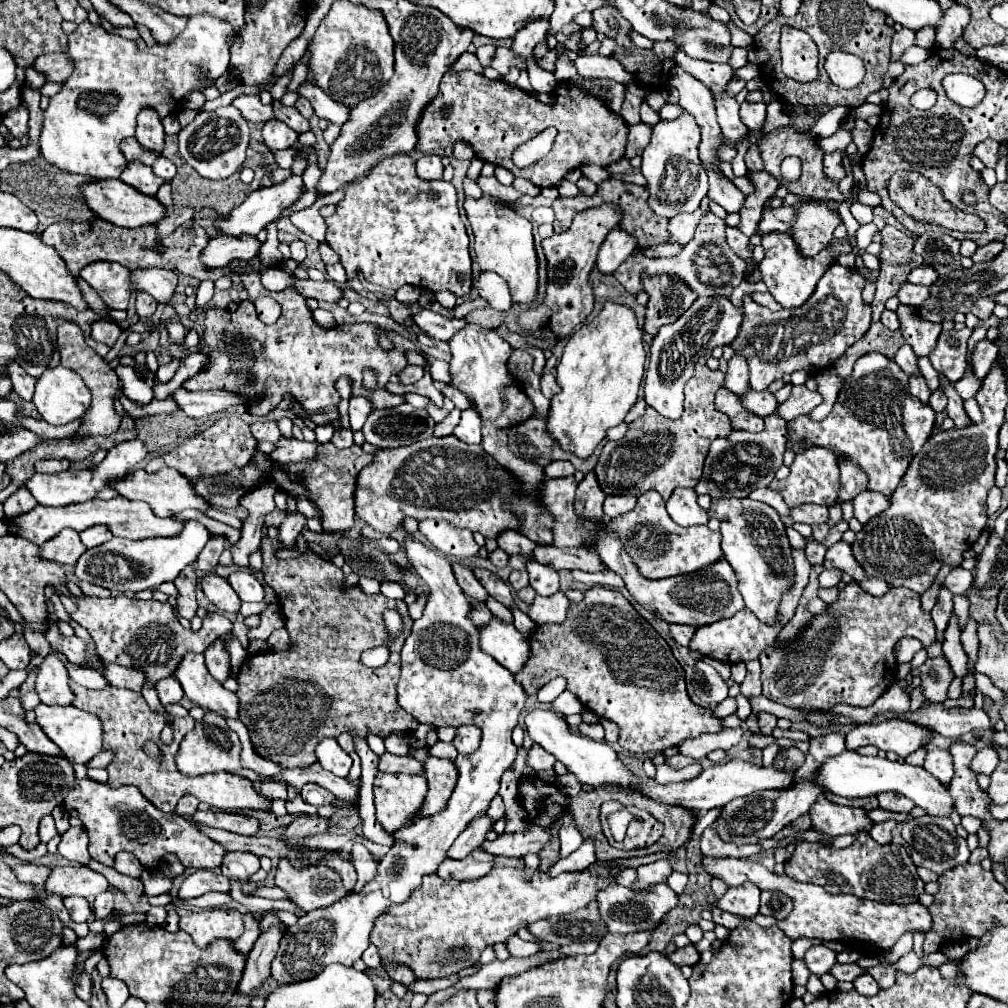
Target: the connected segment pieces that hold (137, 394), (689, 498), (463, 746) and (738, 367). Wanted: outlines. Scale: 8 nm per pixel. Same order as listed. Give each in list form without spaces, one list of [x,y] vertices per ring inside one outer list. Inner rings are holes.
[[[118,366],[116,374],[122,380],[122,396],[126,396],[134,404],[142,404],[142,406],[146,406],[154,400],[152,388],[134,374],[132,366]]]
[[[676,488],[666,502],[666,510],[670,518],[680,524],[680,526],[698,526],[698,524],[708,524],[706,510],[702,510],[696,502],[698,494],[694,488]]]
[[[458,726],[452,744],[460,754],[470,754],[470,752],[478,750],[478,736],[480,736],[478,728],[474,728],[474,726]]]
[[[734,354],[732,360],[728,362],[728,370],[726,370],[722,388],[730,390],[734,394],[748,390],[748,364],[746,364],[746,360],[742,360],[742,356]]]

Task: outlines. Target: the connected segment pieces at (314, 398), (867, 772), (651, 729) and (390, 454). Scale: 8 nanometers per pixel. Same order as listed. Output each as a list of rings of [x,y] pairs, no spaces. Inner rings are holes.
[[[288,286],[282,292],[270,292],[268,296],[274,298],[282,308],[278,322],[272,326],[264,324],[258,318],[252,302],[240,302],[236,312],[222,308],[208,308],[204,312],[206,326],[198,348],[202,354],[206,354],[210,368],[188,378],[182,388],[226,390],[244,398],[256,398],[256,402],[250,402],[246,406],[246,410],[254,416],[270,414],[286,392],[290,392],[310,414],[326,408],[336,408],[340,402],[340,396],[334,388],[338,376],[352,378],[352,394],[362,396],[362,392],[366,392],[376,410],[404,402],[402,396],[388,394],[384,386],[392,374],[398,374],[402,368],[408,366],[404,350],[416,350],[416,346],[408,338],[384,330],[396,344],[396,350],[384,352],[378,346],[378,334],[382,332],[382,328],[374,324],[344,324],[332,330],[324,330],[314,322],[306,298],[298,294],[294,286]],[[366,368],[372,368],[376,372],[376,388],[370,392],[362,388],[362,372]]]
[[[842,752],[838,756],[830,756],[818,768],[814,782],[824,792],[832,792],[836,796],[846,796],[846,798],[866,798],[886,790],[894,790],[914,800],[916,806],[924,808],[930,816],[950,816],[950,812],[954,810],[948,788],[938,784],[938,780],[934,780],[930,772],[918,766],[910,766],[906,762],[902,764],[896,760],[890,762],[888,758],[880,758],[880,756],[868,758],[868,756],[860,756],[858,752]]]
[[[592,586],[584,592],[584,600],[570,604],[568,616],[562,624],[540,624],[528,638],[530,658],[514,680],[524,688],[528,696],[552,678],[566,678],[566,690],[576,694],[584,708],[602,718],[610,718],[620,726],[618,744],[634,754],[656,754],[670,746],[678,746],[686,738],[696,738],[704,732],[720,732],[722,720],[712,716],[712,710],[696,706],[686,692],[684,672],[678,660],[672,656],[668,642],[632,608],[632,604],[618,592],[604,586]]]
[[[456,436],[436,438],[374,454],[374,462],[358,474],[356,514],[374,530],[392,534],[406,516],[444,518],[454,526],[496,538],[504,530],[516,530],[518,518],[502,508],[516,492],[516,480],[482,452],[482,446],[462,444]]]

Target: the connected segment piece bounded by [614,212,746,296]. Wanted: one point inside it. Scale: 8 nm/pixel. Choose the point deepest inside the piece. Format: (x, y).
(706, 274)

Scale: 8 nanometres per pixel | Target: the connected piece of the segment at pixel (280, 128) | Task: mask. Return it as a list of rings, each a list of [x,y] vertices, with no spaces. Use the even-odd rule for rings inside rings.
[[[268,120],[262,128],[262,138],[272,152],[292,148],[298,142],[298,134],[282,120]]]

